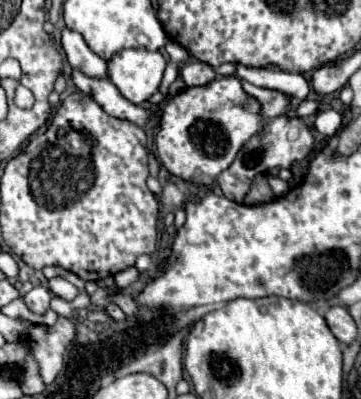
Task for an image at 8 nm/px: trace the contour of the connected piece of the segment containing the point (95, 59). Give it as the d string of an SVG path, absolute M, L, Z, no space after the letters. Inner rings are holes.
M63 28L61 46L63 46L63 52L65 52L69 64L75 70L83 72L89 78L109 78L107 62L101 60L95 52L91 52L91 48L85 44L81 34L77 34L69 28Z

